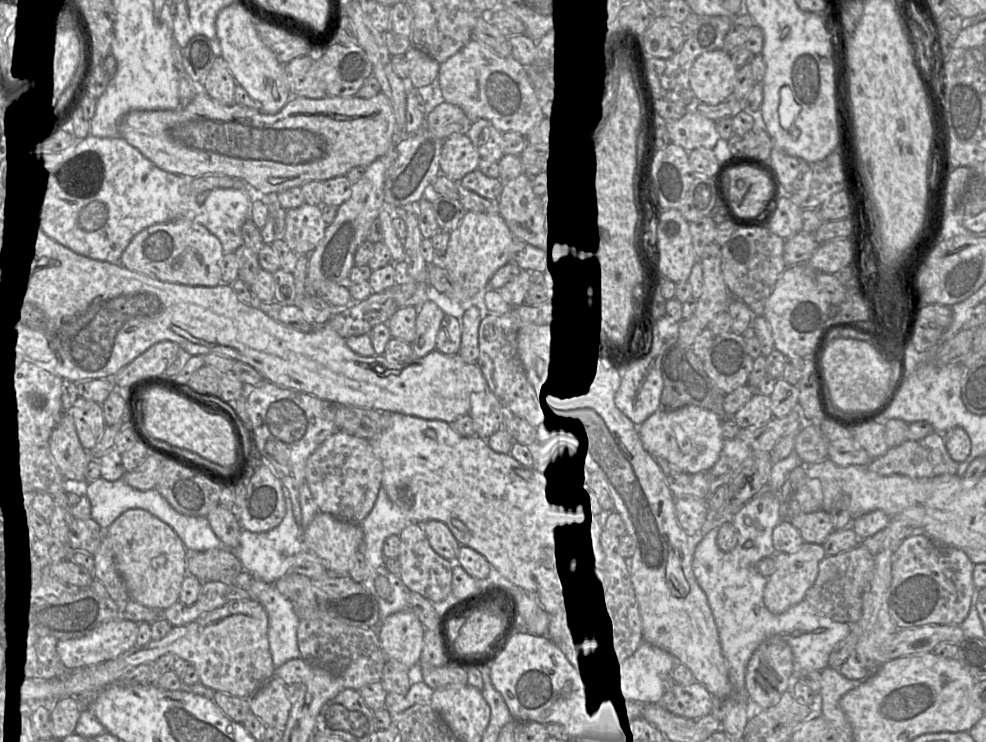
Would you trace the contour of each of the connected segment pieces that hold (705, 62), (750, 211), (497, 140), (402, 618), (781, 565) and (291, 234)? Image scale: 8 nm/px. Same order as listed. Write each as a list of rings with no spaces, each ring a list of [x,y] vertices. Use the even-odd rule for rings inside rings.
[[[723,50],[699,56],[690,70],[690,87],[695,101],[717,105],[730,99],[737,70],[730,55]]]
[[[738,166],[724,175],[724,187],[736,214],[762,216],[777,191],[777,181],[756,166]]]
[[[479,119],[471,122],[466,135],[482,159],[499,162],[505,155],[503,133],[497,130],[490,121]]]
[[[411,610],[388,616],[376,630],[388,659],[396,660],[408,668],[420,663],[425,629]]]
[[[804,543],[801,548],[792,553],[775,554],[775,570],[767,578],[763,595],[767,609],[774,614],[782,614],[792,606],[802,602],[808,589],[817,578],[819,563],[826,556],[823,545],[816,543]]]
[[[304,204],[298,208],[287,210],[285,231],[282,241],[288,249],[298,255],[311,253],[322,240],[327,224],[322,218],[321,206]]]

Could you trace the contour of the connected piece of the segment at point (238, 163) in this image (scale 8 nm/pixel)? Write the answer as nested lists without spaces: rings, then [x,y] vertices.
[[[199,91],[188,103],[182,104],[175,110],[135,110],[125,114],[119,122],[119,137],[126,140],[131,146],[137,148],[154,165],[164,171],[180,176],[194,178],[206,174],[227,175],[241,180],[247,187],[253,188],[258,194],[280,193],[283,190],[302,187],[309,182],[324,182],[329,179],[346,176],[357,167],[367,167],[375,160],[385,157],[397,142],[397,123],[392,104],[387,96],[379,93],[377,96],[364,99],[352,97],[324,97],[320,99],[307,99],[292,96],[287,104],[276,114],[266,114],[239,104],[222,104],[210,98],[204,91]]]

